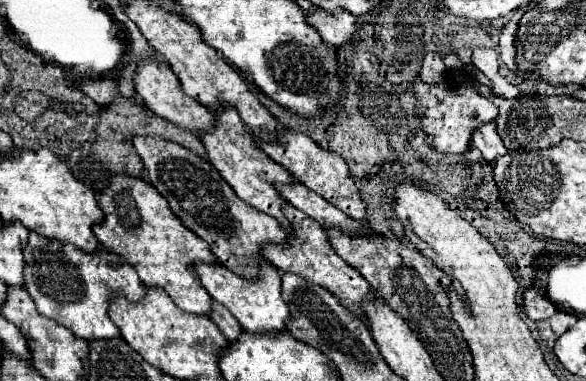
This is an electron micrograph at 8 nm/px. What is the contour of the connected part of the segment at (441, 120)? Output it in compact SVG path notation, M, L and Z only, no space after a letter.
M451 74L437 84L427 84L421 78L417 78L411 90L417 96L415 110L417 116L421 118L423 132L429 138L427 142L431 148L435 148L441 154L463 154L471 144L473 130L477 130L481 122L495 120L499 112L497 106L489 98L481 96L469 80L463 82L461 78L455 78Z

